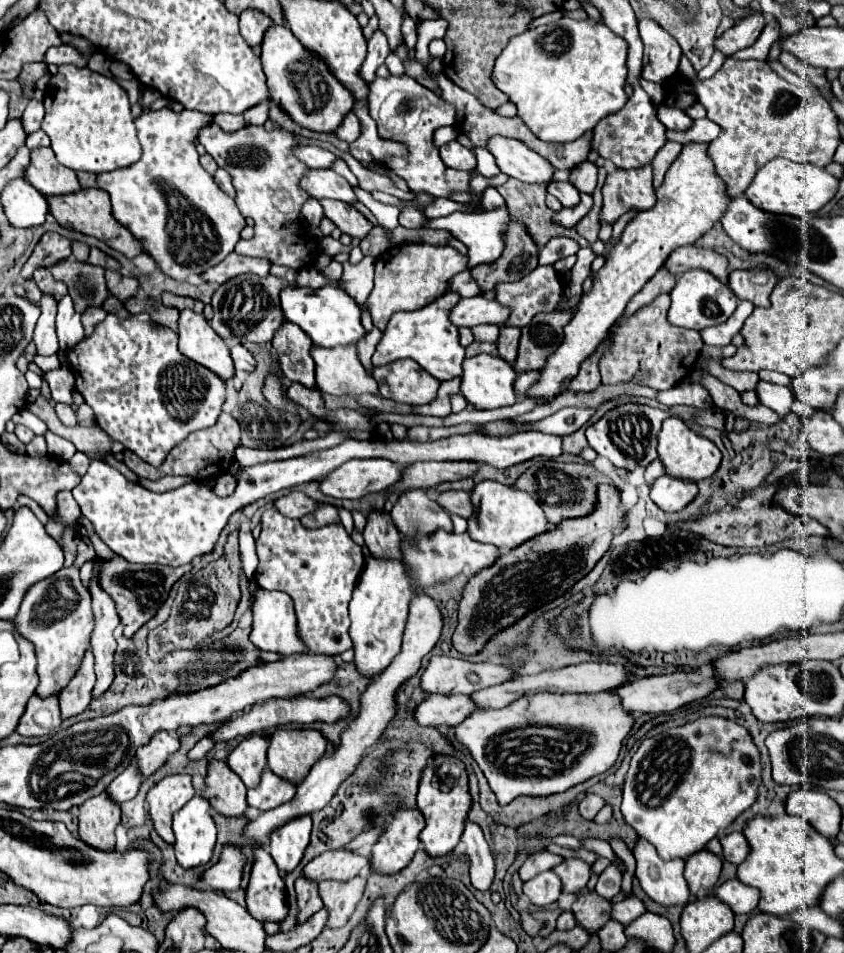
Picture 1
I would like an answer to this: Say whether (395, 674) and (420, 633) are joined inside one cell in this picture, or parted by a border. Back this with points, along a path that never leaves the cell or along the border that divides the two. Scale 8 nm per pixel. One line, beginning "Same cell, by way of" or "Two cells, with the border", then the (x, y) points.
Same cell, by way of (416, 654)

